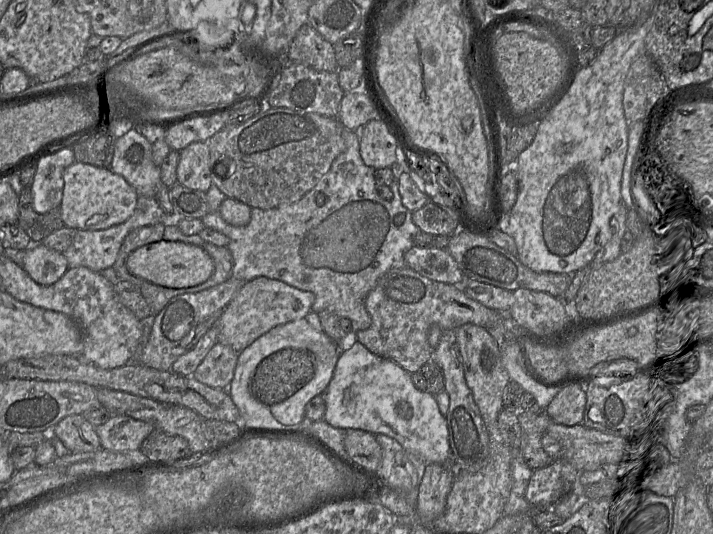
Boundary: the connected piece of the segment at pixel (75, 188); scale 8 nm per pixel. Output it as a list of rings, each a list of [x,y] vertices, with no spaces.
[[[75,161],[63,171],[64,188],[60,215],[64,226],[76,230],[104,230],[126,221],[134,212],[138,194],[109,168]]]

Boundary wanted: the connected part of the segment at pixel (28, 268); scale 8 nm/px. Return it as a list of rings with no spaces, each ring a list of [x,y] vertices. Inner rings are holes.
[[[33,243],[20,252],[20,265],[40,285],[52,285],[69,269],[63,253],[52,250],[42,243]]]

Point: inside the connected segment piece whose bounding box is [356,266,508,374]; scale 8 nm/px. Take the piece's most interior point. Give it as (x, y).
(409, 312)

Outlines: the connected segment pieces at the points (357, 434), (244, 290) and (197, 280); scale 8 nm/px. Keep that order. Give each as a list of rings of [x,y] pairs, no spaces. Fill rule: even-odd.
[[[359,429],[347,430],[344,447],[349,458],[370,470],[377,470],[382,461],[382,448],[375,436]]]
[[[257,277],[247,281],[214,325],[218,330],[218,343],[228,345],[240,353],[272,328],[305,318],[314,301],[313,293],[299,290],[276,279]]]
[[[161,240],[141,246],[128,256],[126,266],[139,278],[173,289],[200,285],[214,272],[214,262],[204,249],[181,241]]]

